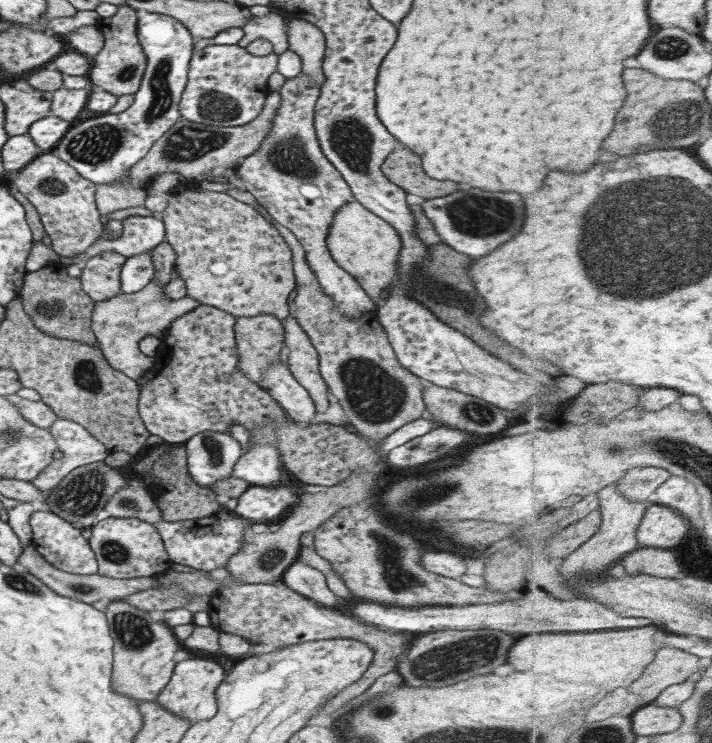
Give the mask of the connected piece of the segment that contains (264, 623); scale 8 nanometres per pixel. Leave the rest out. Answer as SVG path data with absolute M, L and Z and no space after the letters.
M276 580L274 584L242 582L239 585L220 588L214 596L211 596L207 612L211 618L211 626L217 631L245 638L254 645L272 644L281 649L301 642L351 638L364 641L368 647L372 647L375 655L366 673L360 677L358 682L354 682L337 694L334 700L328 702L328 706L319 713L324 716L330 716L349 700L364 694L379 676L395 671L400 654L406 653L411 647L411 642L420 635L410 631L382 630L376 625L364 623L350 612L323 607L312 602L310 598L304 598L302 594L294 592L282 580Z

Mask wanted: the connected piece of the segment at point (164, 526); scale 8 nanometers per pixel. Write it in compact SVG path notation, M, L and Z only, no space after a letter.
M222 509L217 513L185 521L160 521L155 524L170 561L198 570L224 569L230 558L244 545L247 520Z

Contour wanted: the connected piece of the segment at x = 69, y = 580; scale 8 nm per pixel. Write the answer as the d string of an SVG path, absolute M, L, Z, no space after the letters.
M26 547L18 563L26 567L26 570L30 572L33 577L40 579L48 588L51 588L56 594L61 596L68 596L68 598L76 598L76 600L82 600L86 604L96 603L102 599L108 601L121 601L126 597L130 597L132 594L142 592L152 587L157 587L157 579L155 577L140 577L129 579L117 579L96 574L84 575L84 574L70 574L64 570L60 570L57 567L50 565L40 553L36 552L33 547Z

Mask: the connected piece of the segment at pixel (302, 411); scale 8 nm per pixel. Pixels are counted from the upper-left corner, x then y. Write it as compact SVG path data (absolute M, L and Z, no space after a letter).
M285 357L263 374L258 386L268 391L294 422L302 426L313 424L316 405L309 392L294 378Z

